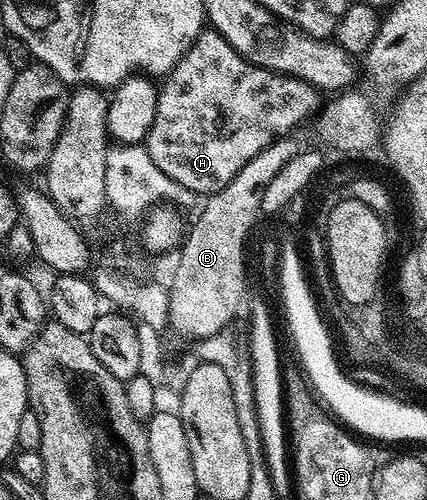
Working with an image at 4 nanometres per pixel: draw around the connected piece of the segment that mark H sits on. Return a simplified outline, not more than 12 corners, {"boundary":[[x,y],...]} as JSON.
{"boundary":[[202,31],[143,145],[197,196],[319,106]]}

